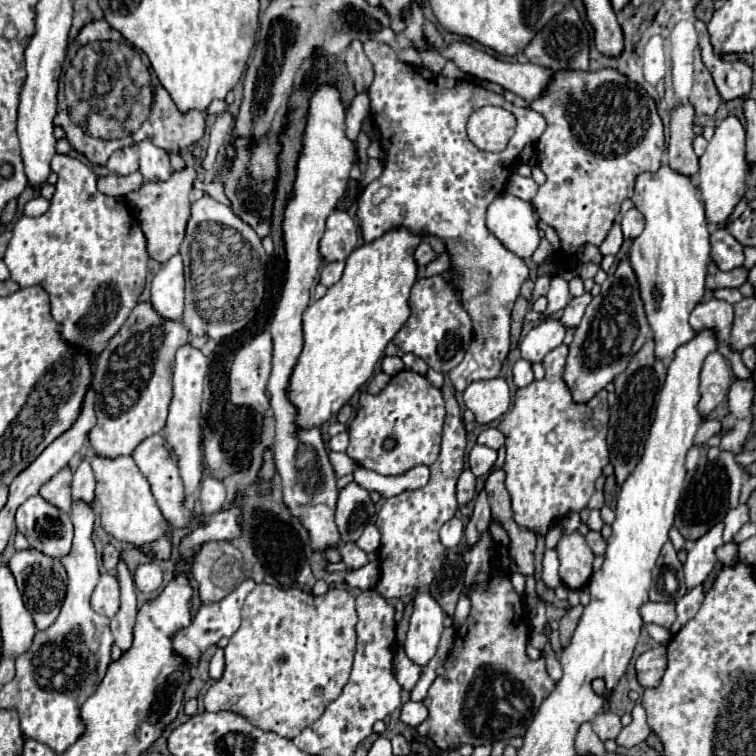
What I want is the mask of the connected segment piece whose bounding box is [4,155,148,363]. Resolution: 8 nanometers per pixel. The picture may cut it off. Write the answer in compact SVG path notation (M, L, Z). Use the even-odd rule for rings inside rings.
M56 155L52 159L52 171L58 175L58 183L50 201L50 209L40 217L18 219L12 229L12 239L8 243L4 263L20 287L42 285L50 293L52 317L58 323L58 331L68 343L86 349L96 363L100 351L128 319L130 311L138 303L140 293L144 291L148 263L146 239L126 199L102 195L96 189L98 177L82 161L68 155Z

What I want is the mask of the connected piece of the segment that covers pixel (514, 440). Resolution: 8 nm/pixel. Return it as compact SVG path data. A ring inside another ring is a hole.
M560 345L544 357L542 365L546 377L518 389L514 407L498 425L506 437L506 463L502 469L506 471L506 489L512 497L514 521L540 535L546 535L554 521L588 505L588 499L594 493L594 481L608 465L608 393L600 391L586 405L574 403L562 381L566 355L568 347ZM584 413L588 421L584 419Z

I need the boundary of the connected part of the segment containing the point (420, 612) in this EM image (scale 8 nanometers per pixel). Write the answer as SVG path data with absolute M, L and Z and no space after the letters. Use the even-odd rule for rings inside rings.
M428 591L416 595L414 605L416 609L410 617L410 629L404 641L404 651L414 663L426 665L436 655L436 647L444 631L444 613Z

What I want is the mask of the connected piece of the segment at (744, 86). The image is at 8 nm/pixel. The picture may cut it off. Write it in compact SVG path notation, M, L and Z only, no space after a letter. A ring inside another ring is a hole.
M698 35L698 45L702 49L702 61L706 69L712 73L714 83L720 91L720 97L724 101L744 97L750 93L752 85L752 67L748 67L744 61L724 61L712 53L712 45L708 37Z

